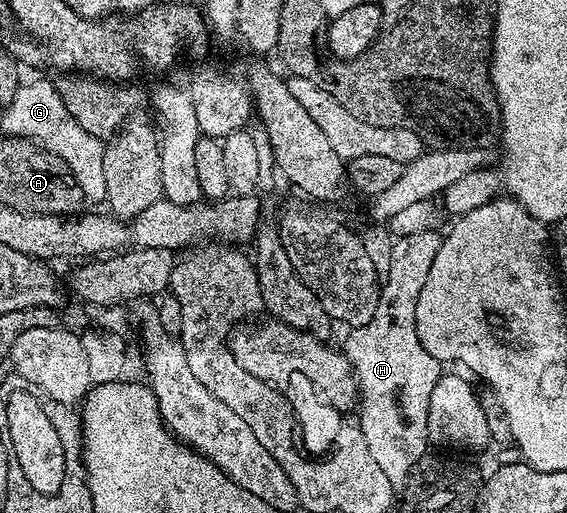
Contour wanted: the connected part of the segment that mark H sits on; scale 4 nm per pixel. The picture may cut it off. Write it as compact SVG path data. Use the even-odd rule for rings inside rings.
M437 230L420 232L419 234L407 234L398 236L392 242L393 249L389 252L389 273L384 273L381 284L381 297L375 306L375 314L371 322L367 322L358 328L348 329L349 337L345 340L343 354L353 371L353 377L357 380L359 393L359 408L361 404L361 421L359 427L363 438L367 442L367 450L371 450L371 456L380 461L383 474L387 474L387 482L393 484L394 489L400 490L405 486L405 480L411 474L416 459L420 456L426 435L426 404L431 398L431 390L435 390L435 382L443 374L442 361L436 360L419 342L419 334L413 336L415 316L409 316L409 312L415 312L415 306L419 302L419 290L423 290L423 282L427 282L427 273L431 270L429 265L429 244L433 244L433 252L439 254L443 236Z

